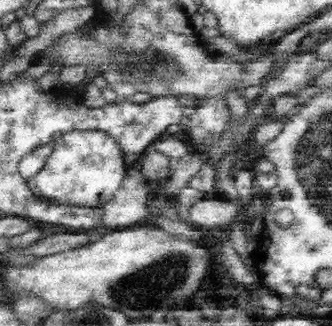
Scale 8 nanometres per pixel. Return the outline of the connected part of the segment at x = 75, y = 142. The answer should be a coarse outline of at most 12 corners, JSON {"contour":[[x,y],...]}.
{"contour":[[106,131],[58,136],[26,184],[47,206],[99,208],[123,185]]}

